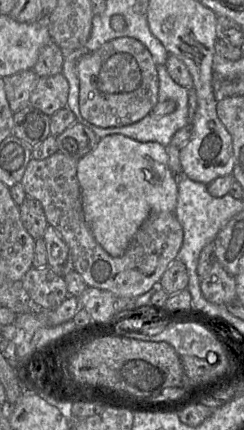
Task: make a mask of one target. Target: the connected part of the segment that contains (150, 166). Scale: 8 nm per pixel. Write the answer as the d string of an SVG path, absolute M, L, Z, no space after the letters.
M120 134L101 138L92 151L78 160L77 178L85 222L112 257L125 253L141 224L151 215L175 213L177 176L169 167L167 148L158 142L140 142Z

